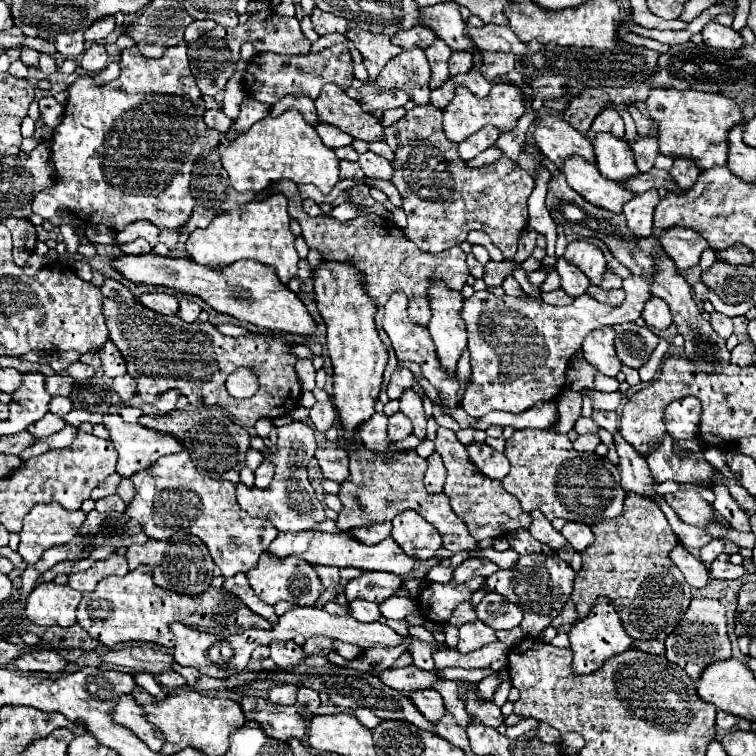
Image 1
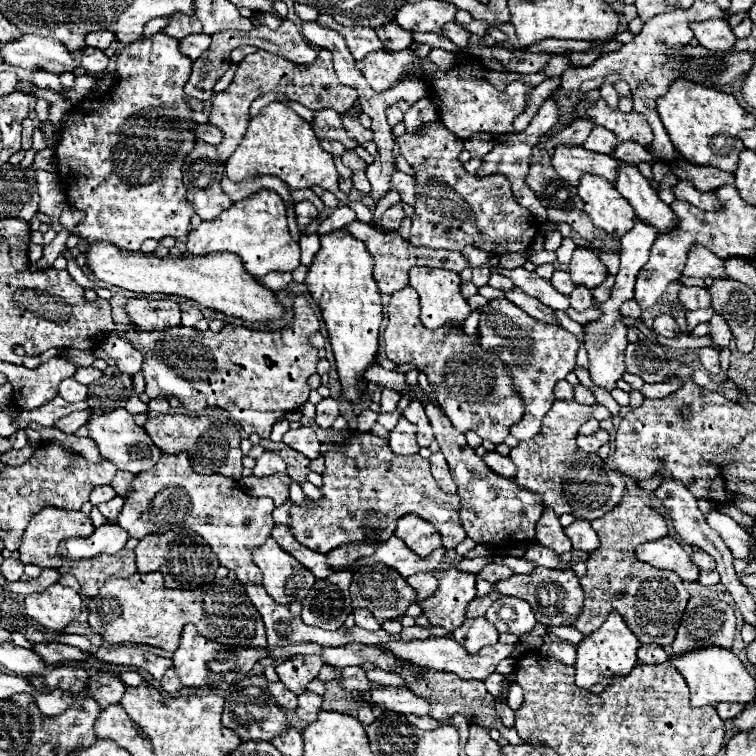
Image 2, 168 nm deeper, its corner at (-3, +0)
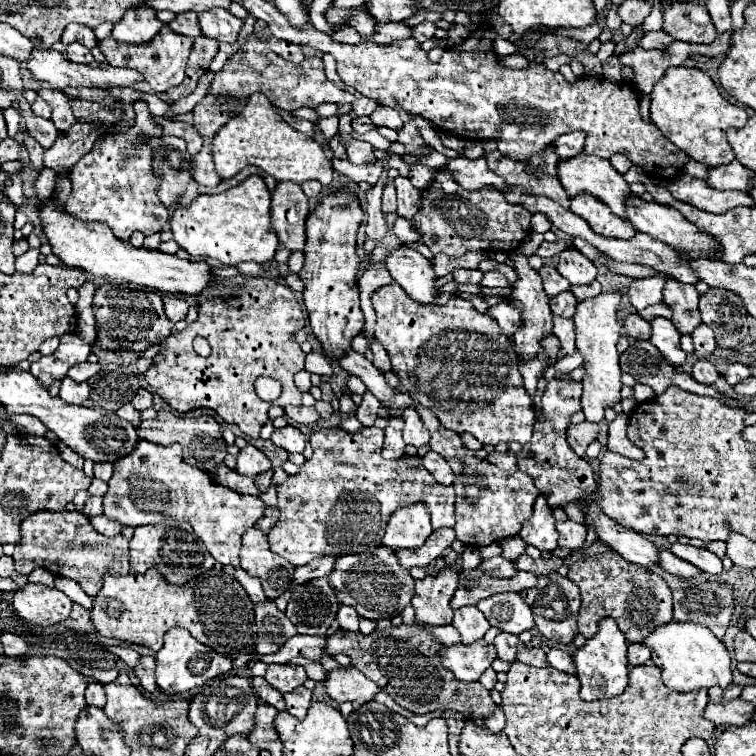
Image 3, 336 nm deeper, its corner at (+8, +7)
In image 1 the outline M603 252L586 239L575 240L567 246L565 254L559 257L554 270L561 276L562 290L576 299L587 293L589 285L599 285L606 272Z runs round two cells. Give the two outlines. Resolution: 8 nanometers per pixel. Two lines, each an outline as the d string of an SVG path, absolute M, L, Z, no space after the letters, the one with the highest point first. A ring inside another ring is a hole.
M582 239L571 242L562 258L573 267L579 268L594 285L599 285L606 272L606 260L603 255L598 246Z
M559 257L556 266L554 266L554 270L561 276L560 288L569 297L576 299L576 297L583 296L583 294L587 293L589 285L592 282L589 281L589 278L579 268L573 267L564 258Z

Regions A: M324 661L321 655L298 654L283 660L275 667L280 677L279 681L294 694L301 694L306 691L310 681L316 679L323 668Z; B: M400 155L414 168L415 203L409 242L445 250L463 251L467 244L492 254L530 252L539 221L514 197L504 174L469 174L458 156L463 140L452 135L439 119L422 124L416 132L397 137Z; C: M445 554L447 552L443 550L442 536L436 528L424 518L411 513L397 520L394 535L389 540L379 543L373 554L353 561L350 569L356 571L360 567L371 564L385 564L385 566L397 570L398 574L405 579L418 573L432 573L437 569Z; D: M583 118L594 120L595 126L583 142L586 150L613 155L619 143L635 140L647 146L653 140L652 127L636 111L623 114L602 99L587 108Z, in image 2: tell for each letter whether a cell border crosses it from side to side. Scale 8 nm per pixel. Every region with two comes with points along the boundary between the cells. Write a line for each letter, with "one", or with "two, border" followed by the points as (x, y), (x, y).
A: one
B: one
C: two, border (394, 535), (399, 537), (418, 555), (426, 556), (435, 550), (442, 550)
D: two, border (595, 125), (599, 124), (610, 130), (618, 143)

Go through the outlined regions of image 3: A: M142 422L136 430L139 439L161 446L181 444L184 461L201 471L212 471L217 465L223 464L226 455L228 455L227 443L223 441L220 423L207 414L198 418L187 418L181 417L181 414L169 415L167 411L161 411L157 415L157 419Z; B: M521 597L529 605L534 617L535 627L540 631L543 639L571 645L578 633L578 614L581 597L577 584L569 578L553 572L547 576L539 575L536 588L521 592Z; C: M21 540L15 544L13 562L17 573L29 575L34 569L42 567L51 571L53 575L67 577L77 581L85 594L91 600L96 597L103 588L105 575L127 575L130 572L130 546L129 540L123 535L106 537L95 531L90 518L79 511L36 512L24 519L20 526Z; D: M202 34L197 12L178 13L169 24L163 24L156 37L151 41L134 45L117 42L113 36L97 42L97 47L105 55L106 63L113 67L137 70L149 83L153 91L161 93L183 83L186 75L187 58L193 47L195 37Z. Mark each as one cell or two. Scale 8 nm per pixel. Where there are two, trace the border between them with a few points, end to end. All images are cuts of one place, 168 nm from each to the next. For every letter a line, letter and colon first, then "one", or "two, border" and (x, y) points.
A: one
B: one
C: one
D: two, border (168, 24), (178, 34), (192, 38)

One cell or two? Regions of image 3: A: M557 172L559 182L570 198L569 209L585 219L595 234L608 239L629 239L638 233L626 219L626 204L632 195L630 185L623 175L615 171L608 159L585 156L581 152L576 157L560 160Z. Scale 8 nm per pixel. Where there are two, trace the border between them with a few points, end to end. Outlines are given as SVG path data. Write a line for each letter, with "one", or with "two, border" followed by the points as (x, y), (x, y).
A: two, border (570, 199), (573, 196), (588, 193), (595, 196), (613, 213), (625, 218)

